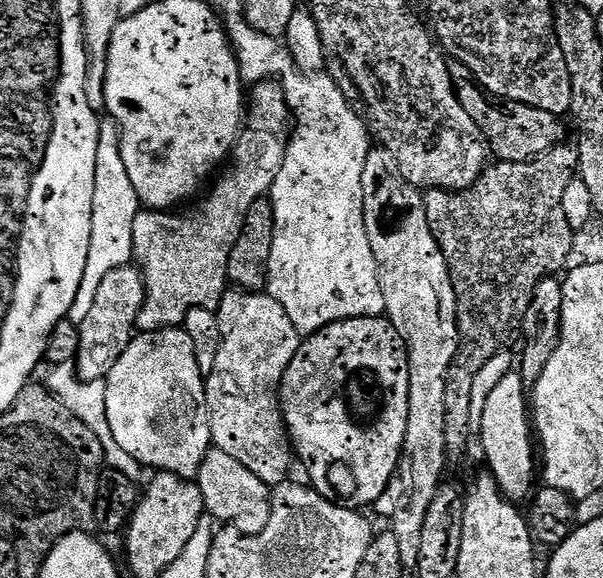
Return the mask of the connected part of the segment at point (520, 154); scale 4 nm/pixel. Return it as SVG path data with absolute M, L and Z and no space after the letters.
M450 63L449 74L453 79L453 88L457 92L463 110L471 116L471 122L475 122L475 126L479 126L490 153L498 161L527 162L562 143L562 121L547 110L532 108L523 102L502 100L499 96L490 96L474 80L471 70L467 70L467 66L462 64Z

